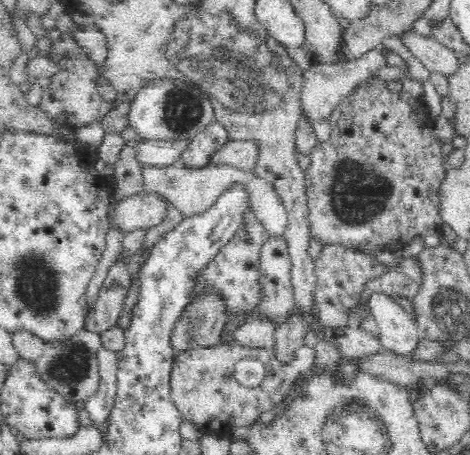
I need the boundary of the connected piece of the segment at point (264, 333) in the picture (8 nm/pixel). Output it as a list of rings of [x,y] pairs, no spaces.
[[[254,314],[243,320],[234,333],[235,341],[249,344],[254,348],[273,348],[276,323],[270,322],[268,318],[262,318]]]

